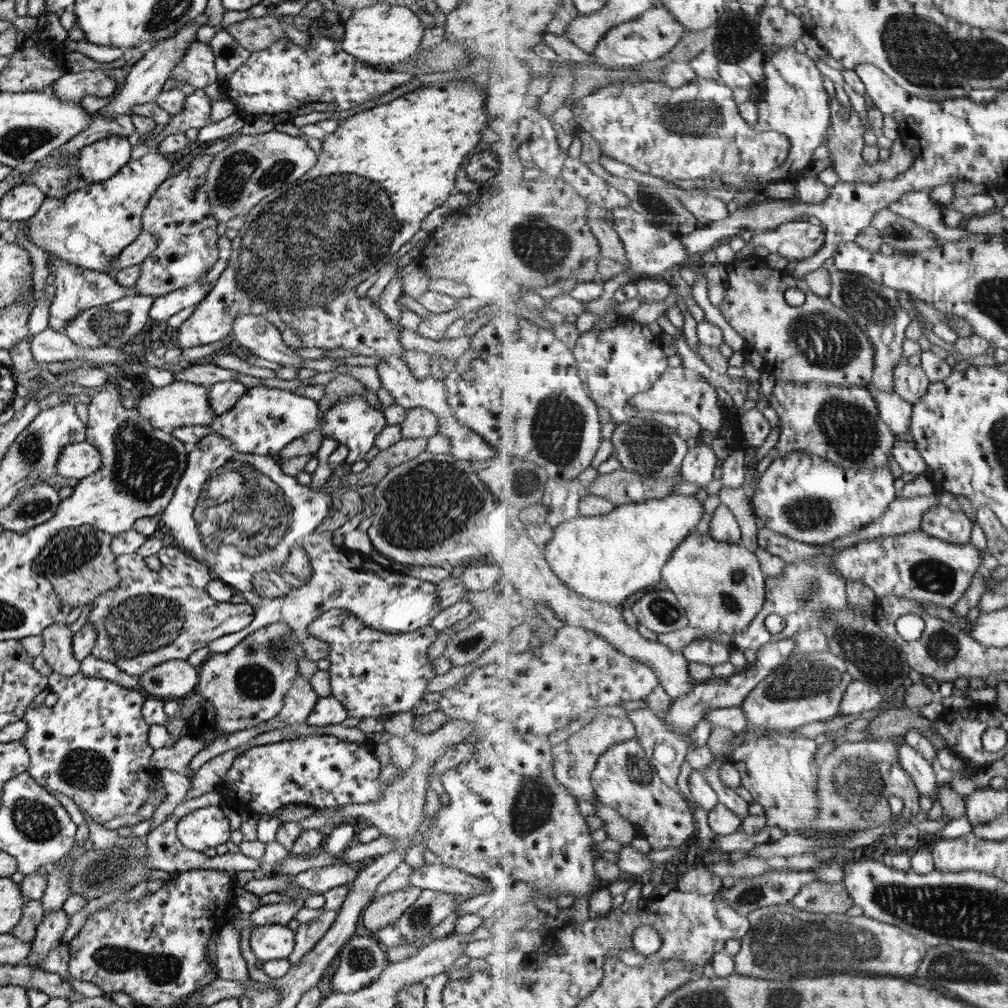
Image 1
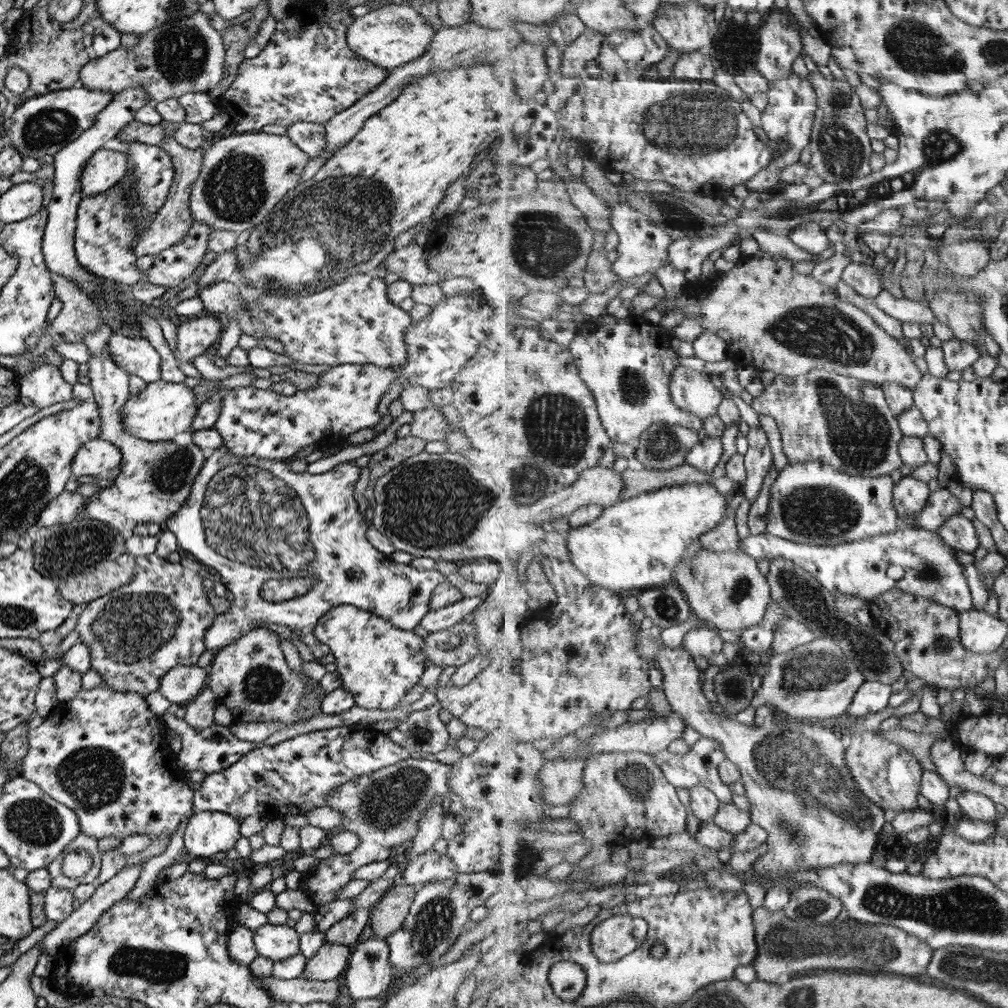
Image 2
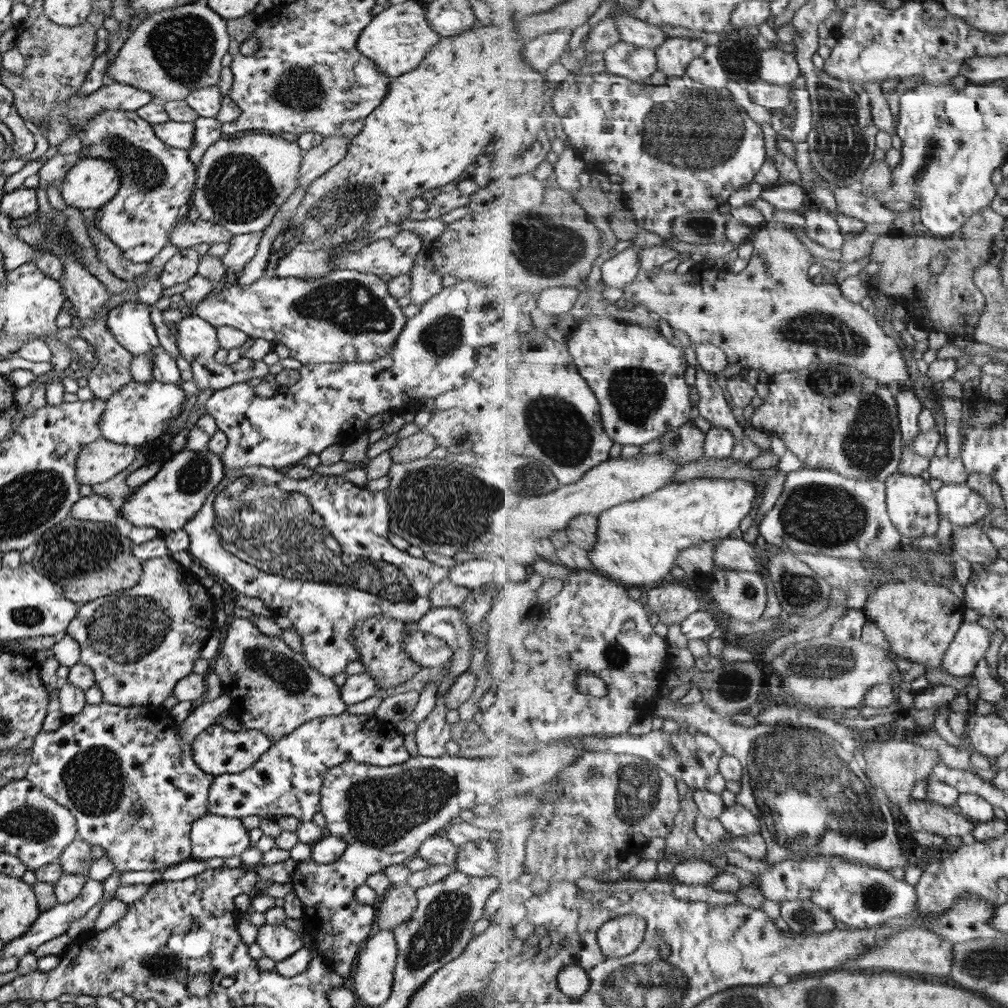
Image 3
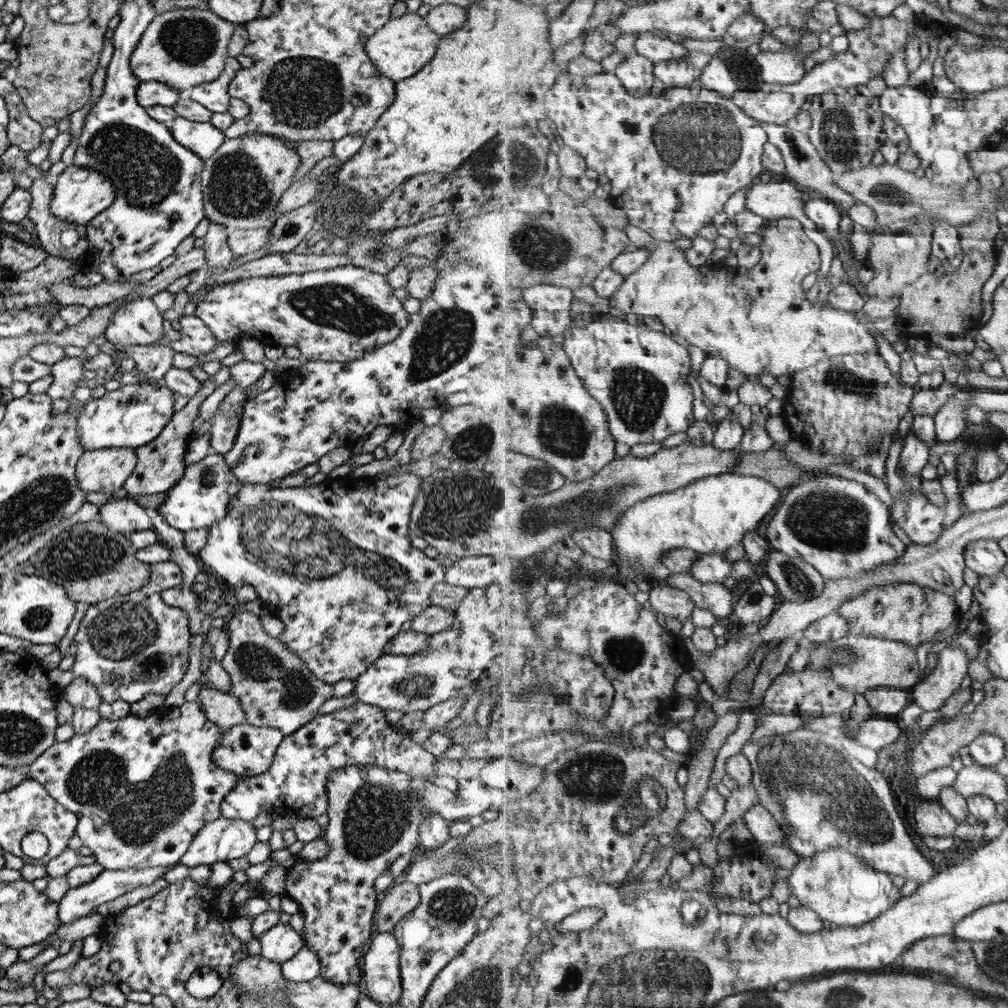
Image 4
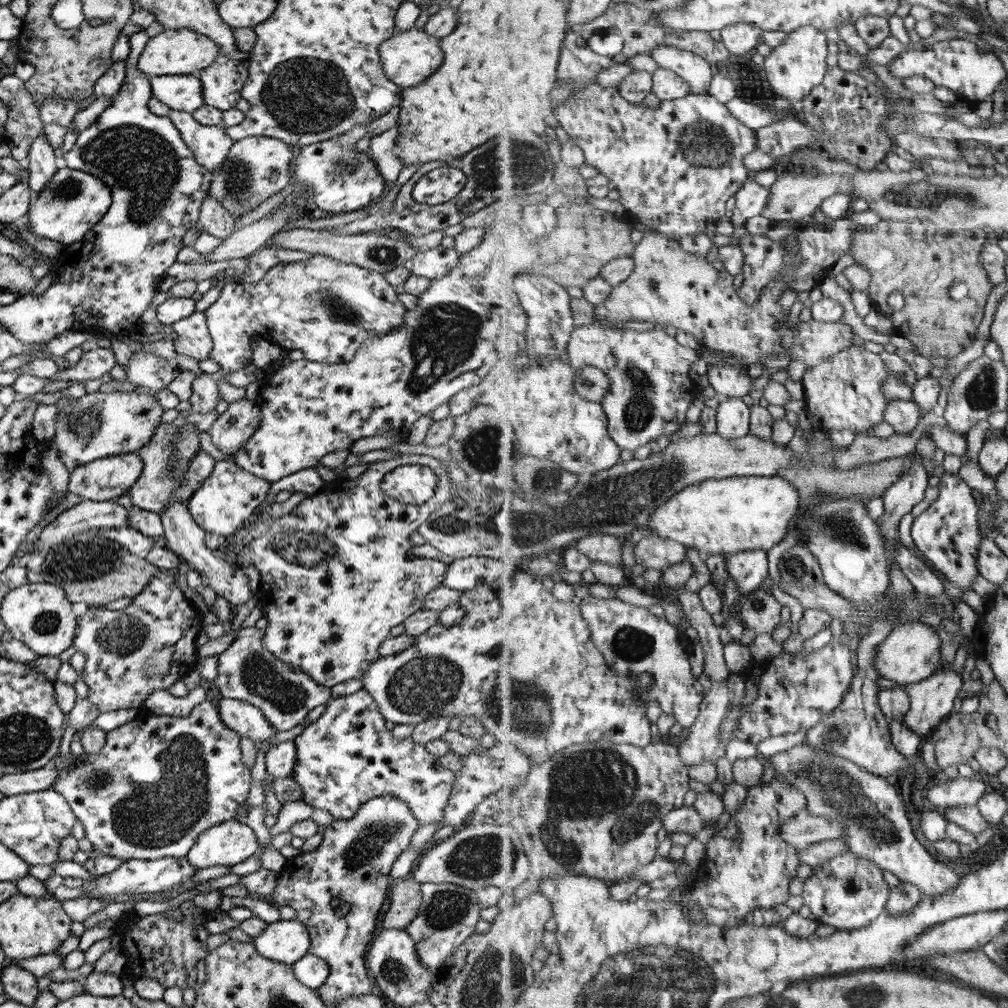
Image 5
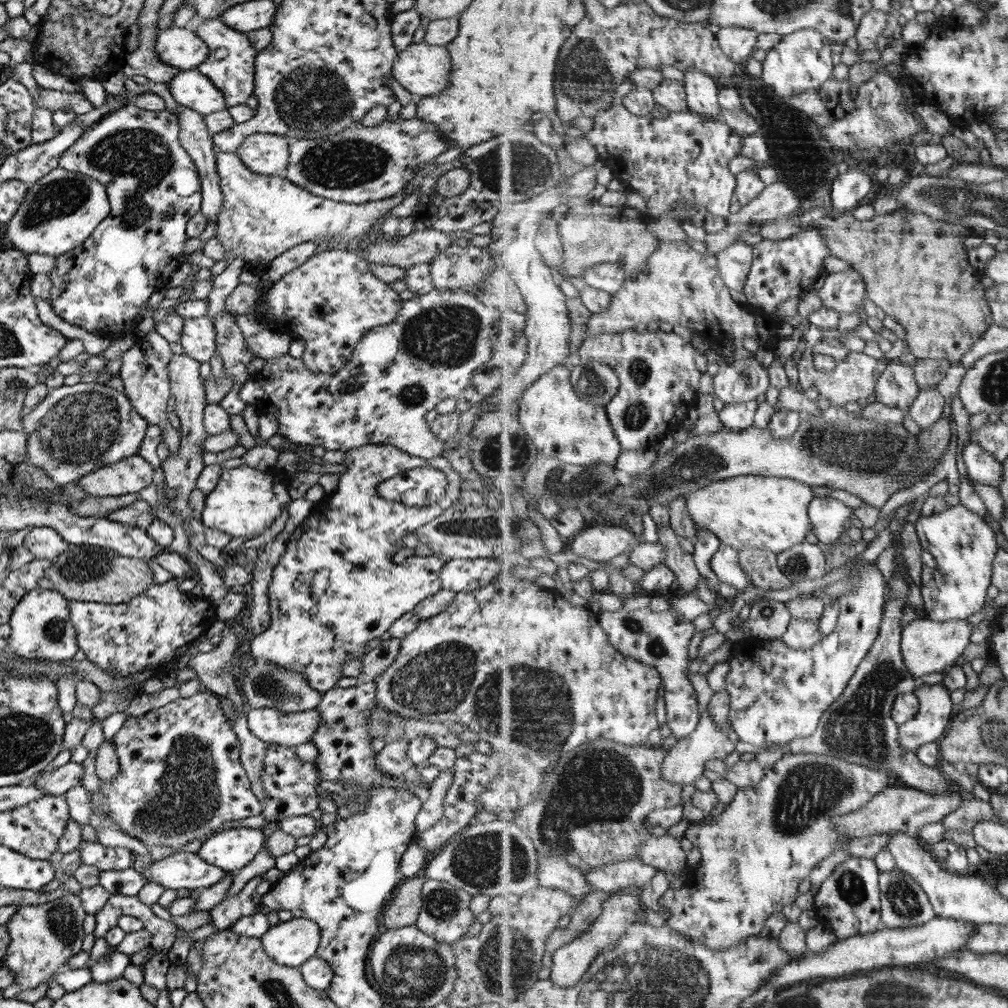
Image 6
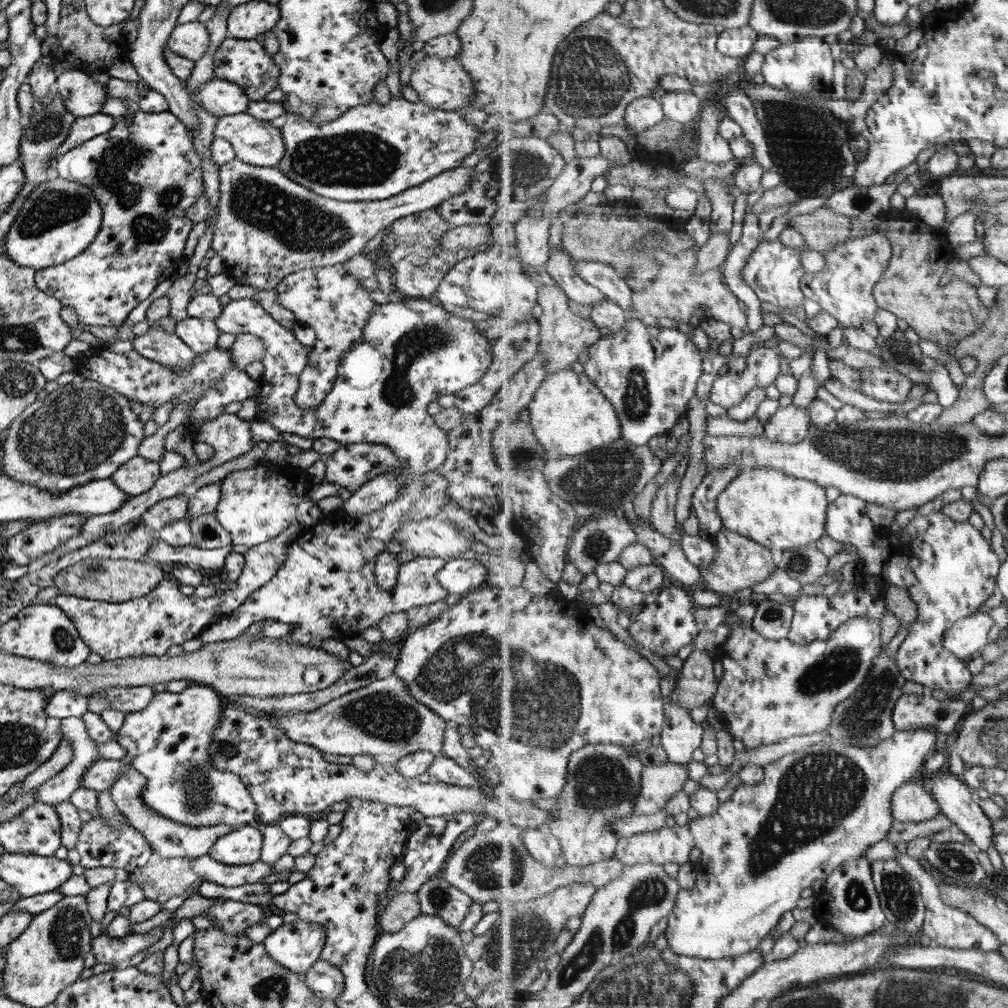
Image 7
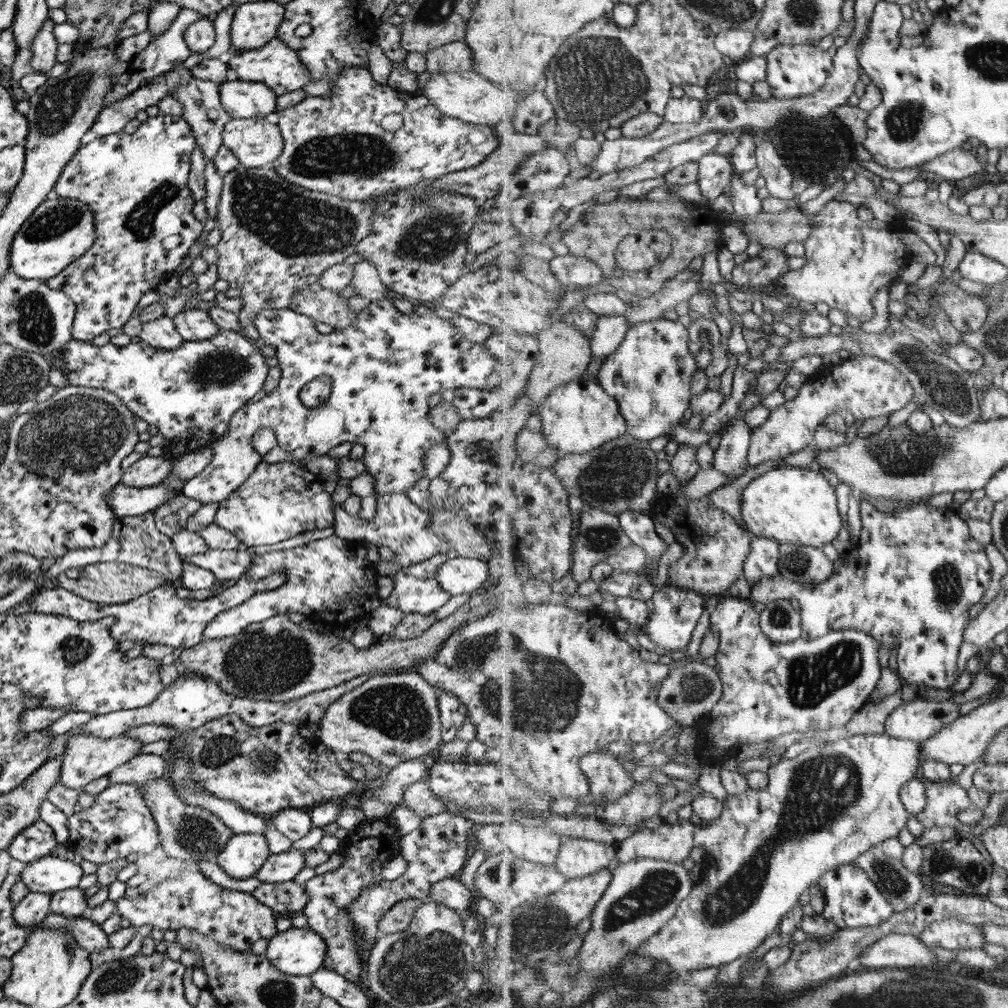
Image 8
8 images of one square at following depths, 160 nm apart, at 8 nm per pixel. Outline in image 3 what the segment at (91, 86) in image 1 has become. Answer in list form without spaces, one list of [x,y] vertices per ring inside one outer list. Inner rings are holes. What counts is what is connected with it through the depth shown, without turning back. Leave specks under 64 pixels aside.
[[[204,1],[182,4],[160,10],[148,15],[139,25],[130,32],[129,38],[123,42],[116,57],[112,58],[104,70],[113,83],[125,84],[147,92],[153,103],[184,100],[184,98],[199,87],[209,87],[217,84],[221,56],[228,52],[229,35],[226,31],[226,20],[213,12]]]

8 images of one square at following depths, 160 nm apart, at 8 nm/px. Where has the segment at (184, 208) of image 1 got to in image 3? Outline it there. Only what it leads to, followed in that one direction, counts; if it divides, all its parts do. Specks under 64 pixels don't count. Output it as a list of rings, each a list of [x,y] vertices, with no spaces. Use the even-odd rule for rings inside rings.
[[[191,247],[179,249],[175,256],[171,256],[162,265],[158,280],[160,286],[163,289],[169,288],[193,278],[197,272],[199,258],[199,254]]]

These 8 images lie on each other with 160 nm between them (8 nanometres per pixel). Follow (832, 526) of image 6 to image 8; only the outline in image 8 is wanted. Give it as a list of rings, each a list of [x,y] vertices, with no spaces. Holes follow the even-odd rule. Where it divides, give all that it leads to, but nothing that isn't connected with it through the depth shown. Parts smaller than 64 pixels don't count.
[[[914,498],[911,502],[914,504],[911,508],[902,508],[897,512],[881,512],[876,509],[876,506],[871,500],[861,501],[859,504],[860,515],[862,517],[862,528],[859,535],[858,544],[853,548],[852,554],[845,557],[843,564],[839,566],[838,572],[829,580],[818,583],[816,587],[807,589],[801,587],[799,583],[795,583],[786,579],[785,577],[774,576],[769,578],[766,576],[761,582],[758,582],[755,586],[751,586],[752,592],[750,593],[749,600],[751,602],[764,602],[765,600],[776,599],[791,599],[799,603],[800,613],[803,616],[803,638],[806,641],[821,638],[822,636],[829,635],[833,631],[840,631],[843,629],[857,629],[866,632],[868,635],[876,638],[880,644],[887,644],[889,648],[896,650],[896,662],[898,666],[898,673],[904,683],[911,684],[925,684],[927,686],[948,689],[959,680],[959,648],[963,646],[964,632],[968,626],[969,610],[973,604],[981,602],[987,588],[989,588],[989,582],[993,580],[993,566],[987,558],[987,552],[985,552],[985,545],[980,544],[969,534],[969,526],[965,522],[963,517],[955,514],[955,511],[951,507],[931,507],[927,503],[919,501],[920,498]]]

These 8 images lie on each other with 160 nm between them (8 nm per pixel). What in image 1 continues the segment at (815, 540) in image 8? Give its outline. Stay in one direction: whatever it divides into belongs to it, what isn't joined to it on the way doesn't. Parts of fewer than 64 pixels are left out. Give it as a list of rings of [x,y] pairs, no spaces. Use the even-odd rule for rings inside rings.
[[[669,495],[652,498],[641,503],[621,504],[605,515],[583,516],[569,519],[554,528],[553,538],[544,546],[544,553],[552,571],[571,590],[597,602],[614,606],[625,604],[641,588],[658,589],[663,586],[664,566],[672,558],[673,551],[699,526],[703,516],[702,501],[689,495]]]

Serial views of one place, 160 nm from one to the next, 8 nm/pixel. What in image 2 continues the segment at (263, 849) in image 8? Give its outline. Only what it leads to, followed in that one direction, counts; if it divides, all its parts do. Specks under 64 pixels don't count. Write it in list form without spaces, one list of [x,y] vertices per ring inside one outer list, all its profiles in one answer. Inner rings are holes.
[[[203,811],[191,814],[187,819],[183,831],[183,846],[187,854],[194,858],[201,859],[212,857],[218,852],[227,852],[231,848],[235,848],[235,841],[240,837],[239,823],[235,817],[229,816],[224,812]]]

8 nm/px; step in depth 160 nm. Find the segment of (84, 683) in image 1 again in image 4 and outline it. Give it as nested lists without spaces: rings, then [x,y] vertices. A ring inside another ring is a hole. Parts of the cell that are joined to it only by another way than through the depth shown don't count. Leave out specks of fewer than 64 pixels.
[[[185,701],[179,708],[173,710],[160,709],[150,712],[144,718],[138,718],[134,715],[125,716],[123,720],[99,720],[97,726],[85,734],[74,734],[65,742],[53,742],[45,752],[41,752],[41,756],[37,756],[36,760],[29,765],[29,779],[35,780],[41,787],[63,808],[69,809],[77,816],[74,834],[79,837],[83,846],[91,851],[91,856],[95,859],[95,863],[101,865],[103,870],[127,870],[127,869],[147,869],[157,866],[175,866],[179,863],[181,856],[185,854],[192,836],[210,820],[221,817],[219,807],[221,800],[235,788],[237,776],[228,770],[219,769],[217,765],[213,765],[213,757],[211,752],[215,746],[221,746],[221,736],[223,730],[219,729],[215,724],[205,719],[205,714],[198,704],[198,701]]]

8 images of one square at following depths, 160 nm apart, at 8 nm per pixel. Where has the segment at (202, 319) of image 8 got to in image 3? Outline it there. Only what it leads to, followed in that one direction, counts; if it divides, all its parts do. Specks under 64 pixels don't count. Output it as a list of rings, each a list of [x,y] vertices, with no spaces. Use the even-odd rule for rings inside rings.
[[[193,314],[184,316],[180,322],[173,324],[171,330],[174,331],[175,344],[182,357],[189,363],[192,373],[192,381],[197,386],[197,394],[202,390],[219,391],[229,387],[231,384],[245,383],[251,378],[262,379],[269,373],[268,366],[259,360],[249,360],[240,357],[236,362],[229,366],[213,361],[213,354],[218,349],[216,341],[216,328],[205,320],[201,320]]]

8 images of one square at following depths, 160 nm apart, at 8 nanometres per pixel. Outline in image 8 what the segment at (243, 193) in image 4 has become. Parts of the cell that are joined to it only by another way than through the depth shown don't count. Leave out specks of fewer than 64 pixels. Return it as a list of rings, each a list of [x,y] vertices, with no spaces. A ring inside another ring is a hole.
[[[266,117],[230,118],[223,125],[221,142],[245,168],[269,167],[282,151],[278,126]]]

